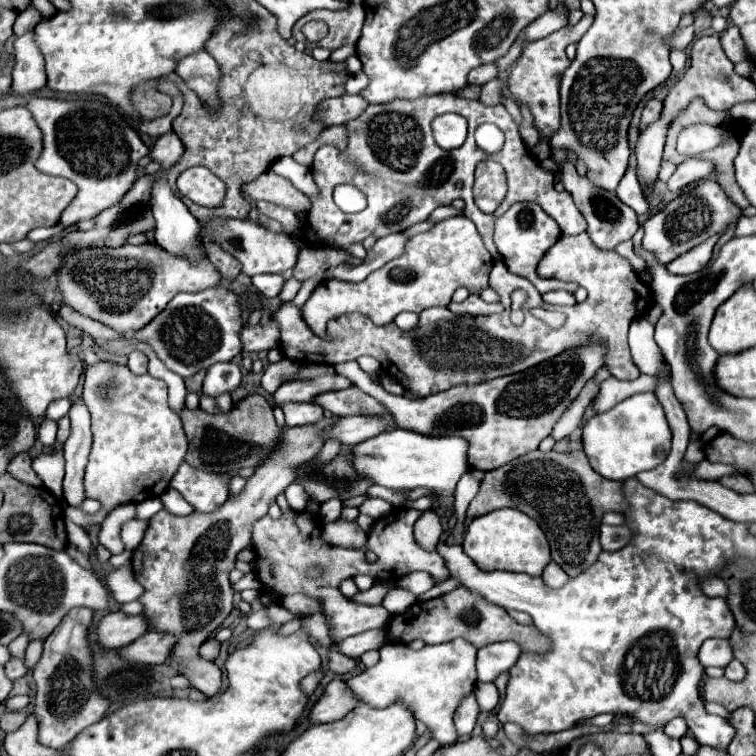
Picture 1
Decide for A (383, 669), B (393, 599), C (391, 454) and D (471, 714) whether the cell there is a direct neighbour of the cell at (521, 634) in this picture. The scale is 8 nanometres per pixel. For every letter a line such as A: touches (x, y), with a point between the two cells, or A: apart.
A: touches (455, 639)
B: touches (406, 610)
C: apart
D: apart

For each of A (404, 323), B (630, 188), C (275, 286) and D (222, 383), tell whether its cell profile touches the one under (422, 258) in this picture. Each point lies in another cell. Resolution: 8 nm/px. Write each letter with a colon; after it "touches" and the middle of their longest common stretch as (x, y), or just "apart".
A: touches (406, 311)
B: apart
C: apart
D: apart

